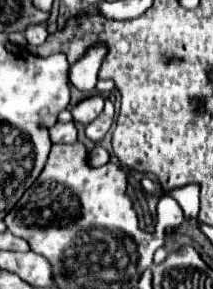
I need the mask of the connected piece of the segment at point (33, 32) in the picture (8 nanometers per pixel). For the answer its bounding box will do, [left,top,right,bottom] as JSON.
[24,24,48,46]

